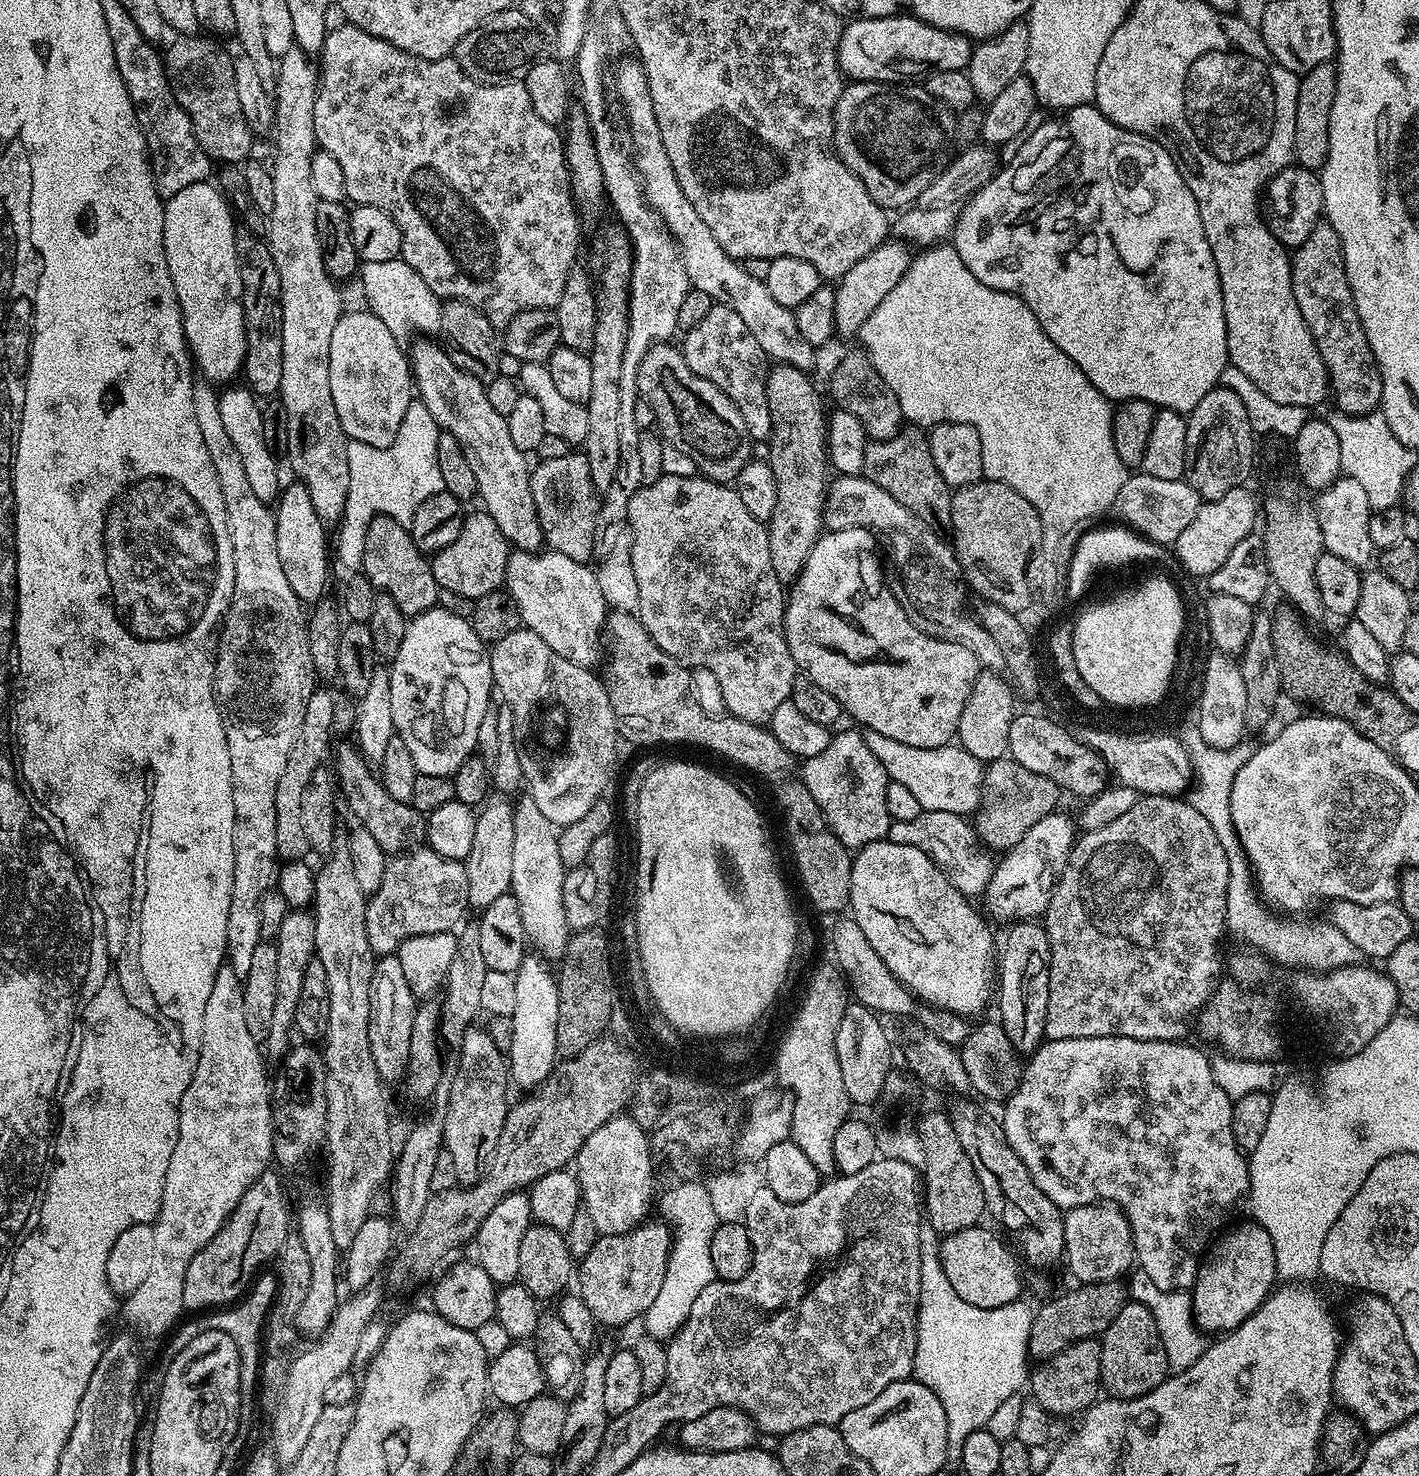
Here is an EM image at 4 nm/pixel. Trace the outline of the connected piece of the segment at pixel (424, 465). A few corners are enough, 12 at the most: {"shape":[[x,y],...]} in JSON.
{"shape":[[418,398],[397,432],[402,448],[392,517],[444,491],[438,471],[442,429]]}

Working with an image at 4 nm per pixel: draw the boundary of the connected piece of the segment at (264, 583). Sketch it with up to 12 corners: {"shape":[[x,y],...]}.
{"shape":[[211,383],[192,389],[234,550],[214,648],[234,794],[227,963],[250,974],[274,793],[318,686],[308,618]]}

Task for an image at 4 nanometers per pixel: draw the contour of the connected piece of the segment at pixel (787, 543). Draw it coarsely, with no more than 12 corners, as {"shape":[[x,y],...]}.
{"shape":[[773,363],[766,527],[791,586],[825,527],[826,412],[805,369]]}

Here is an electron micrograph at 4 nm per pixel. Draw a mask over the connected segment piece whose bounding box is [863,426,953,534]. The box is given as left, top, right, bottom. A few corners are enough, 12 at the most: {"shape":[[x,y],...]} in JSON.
{"shape":[[927,435],[866,446],[863,475],[923,527],[951,529],[953,489]]}

